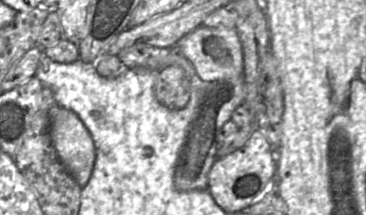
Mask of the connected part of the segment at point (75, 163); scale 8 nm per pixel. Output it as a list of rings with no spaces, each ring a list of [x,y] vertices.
[[[58,104],[50,110],[50,130],[61,162],[83,188],[91,177],[96,159],[90,132],[76,113]]]

